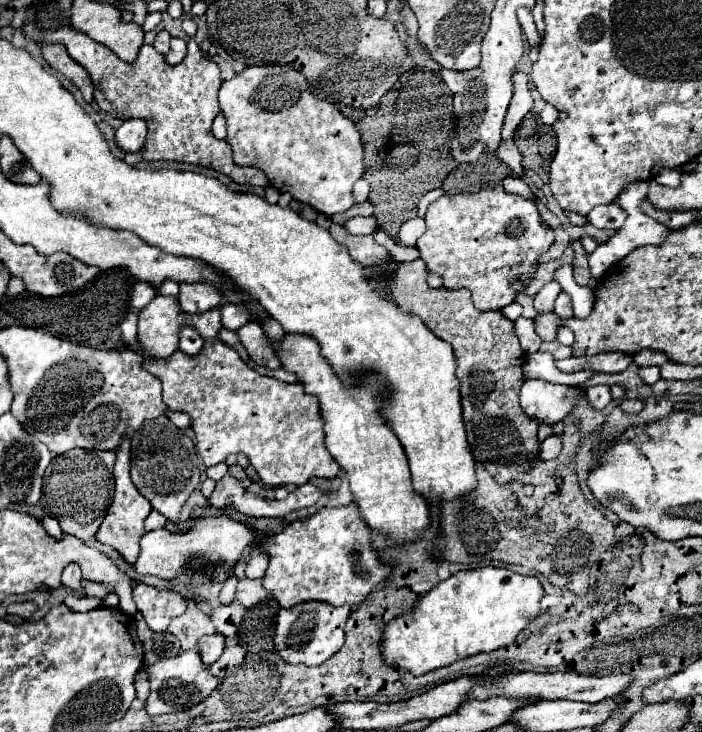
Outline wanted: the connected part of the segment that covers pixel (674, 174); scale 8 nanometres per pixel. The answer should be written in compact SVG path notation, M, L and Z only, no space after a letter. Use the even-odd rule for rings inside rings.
M666 170L666 172L660 172L656 176L656 182L662 184L662 186L668 186L668 188L678 188L680 186L680 176L682 176L680 170Z

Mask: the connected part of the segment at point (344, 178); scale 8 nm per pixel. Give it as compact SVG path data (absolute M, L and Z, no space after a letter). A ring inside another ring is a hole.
M252 66L232 80L222 82L220 86L220 108L226 116L228 138L226 142L234 150L234 162L238 166L256 166L268 178L270 184L280 190L292 194L292 198L310 204L318 212L326 216L334 216L346 212L352 204L352 186L364 174L362 160L362 142L360 132L354 122L342 112L326 102L318 100L306 82L306 78L290 68L290 66Z

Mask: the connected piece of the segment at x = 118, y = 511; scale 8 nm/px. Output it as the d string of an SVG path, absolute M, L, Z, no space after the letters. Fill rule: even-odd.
M126 435L126 440L122 442L122 446L116 450L116 464L114 464L114 480L116 480L116 492L112 498L112 504L96 532L96 538L102 544L108 544L112 548L116 548L126 562L134 564L138 554L140 554L140 538L146 534L144 530L144 520L148 518L148 514L152 512L150 502L136 490L136 486L132 484L130 475L131 470L131 435Z

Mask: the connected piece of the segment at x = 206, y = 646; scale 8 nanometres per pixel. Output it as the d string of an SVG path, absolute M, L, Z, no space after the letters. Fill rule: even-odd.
M210 634L210 636L200 638L198 650L200 650L202 662L204 662L204 664L216 662L216 660L220 658L220 654L224 652L224 642L226 642L226 638L224 638L222 634Z

